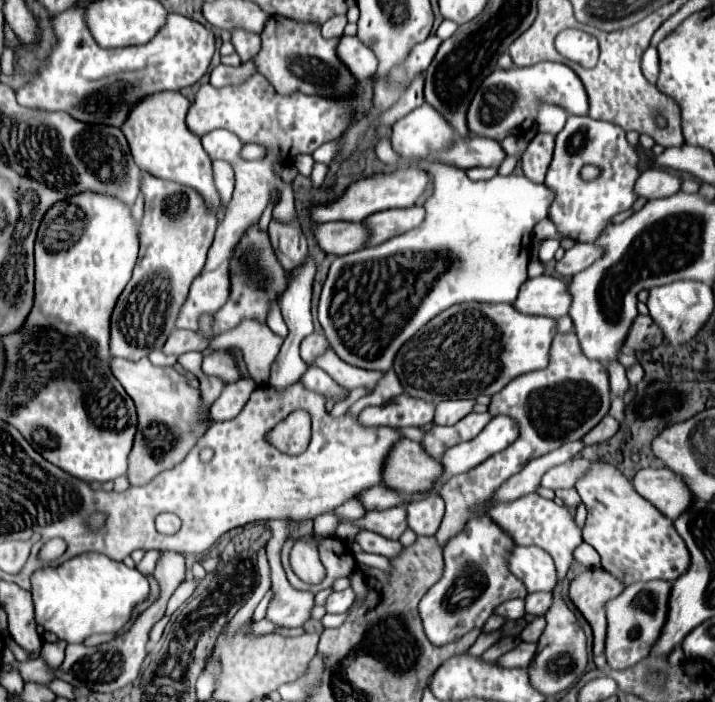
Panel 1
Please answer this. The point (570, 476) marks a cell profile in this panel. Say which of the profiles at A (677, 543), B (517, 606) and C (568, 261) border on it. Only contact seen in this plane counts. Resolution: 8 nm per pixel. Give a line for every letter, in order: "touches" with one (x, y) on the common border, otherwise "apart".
A: touches (584, 474)
B: apart
C: apart

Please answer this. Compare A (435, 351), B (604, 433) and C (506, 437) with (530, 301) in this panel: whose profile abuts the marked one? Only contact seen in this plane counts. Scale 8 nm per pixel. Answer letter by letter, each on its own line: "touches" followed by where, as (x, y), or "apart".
A: touches (532, 314)
B: apart
C: apart

